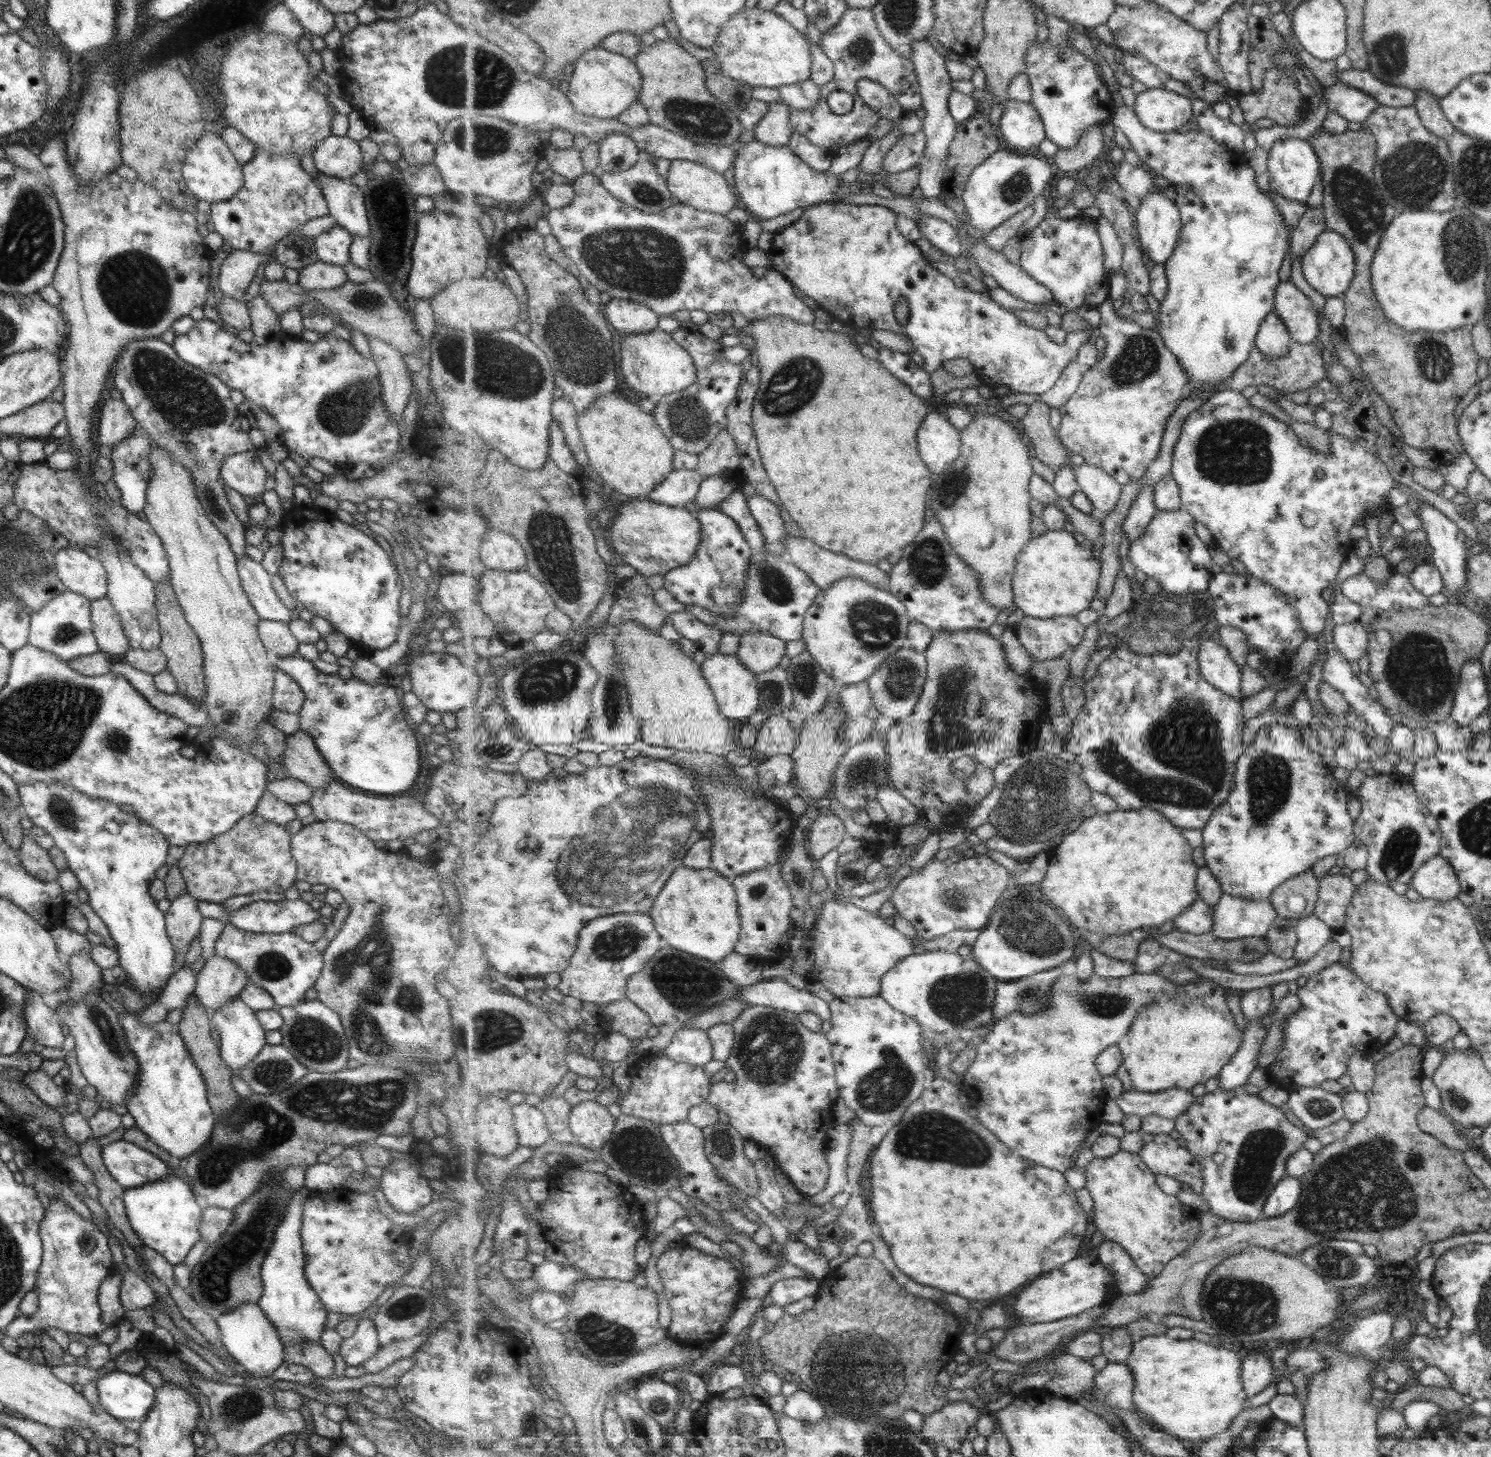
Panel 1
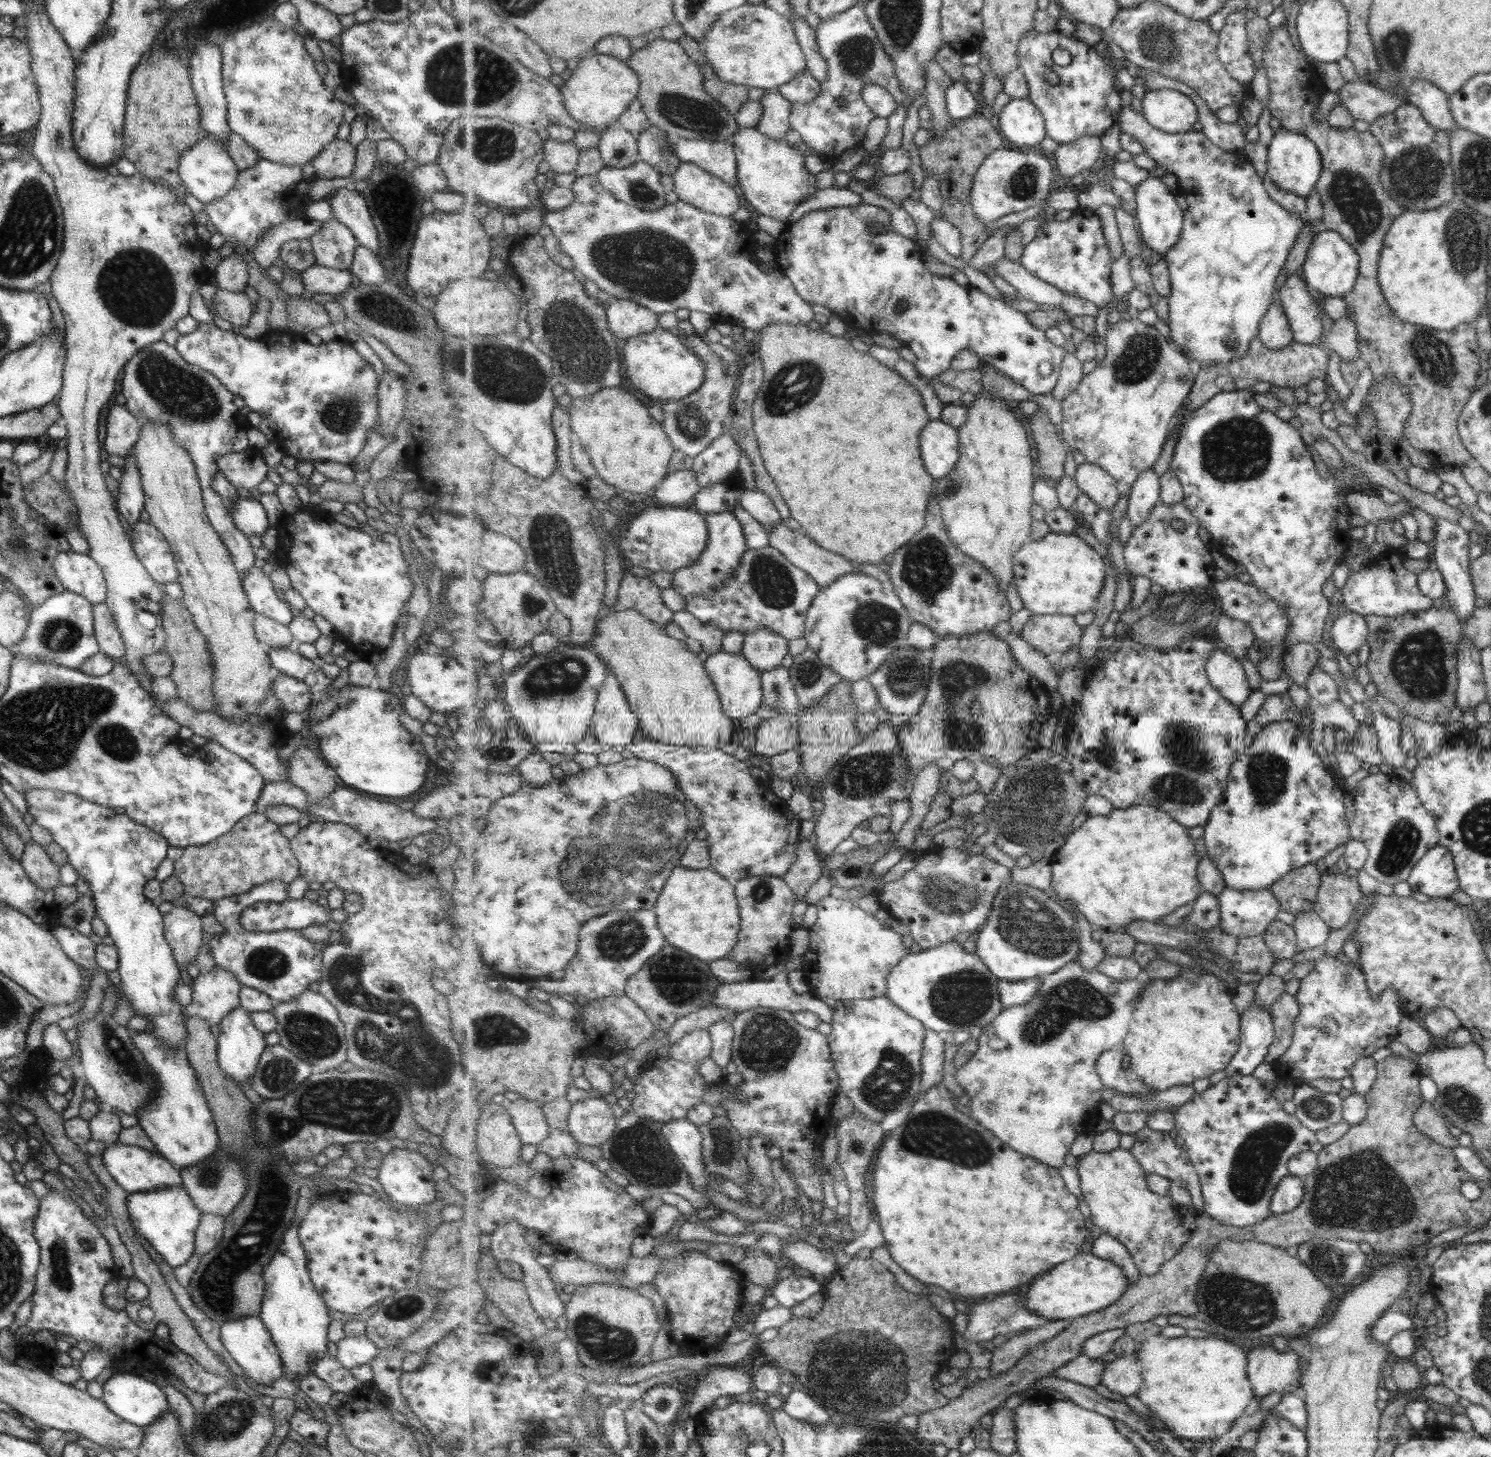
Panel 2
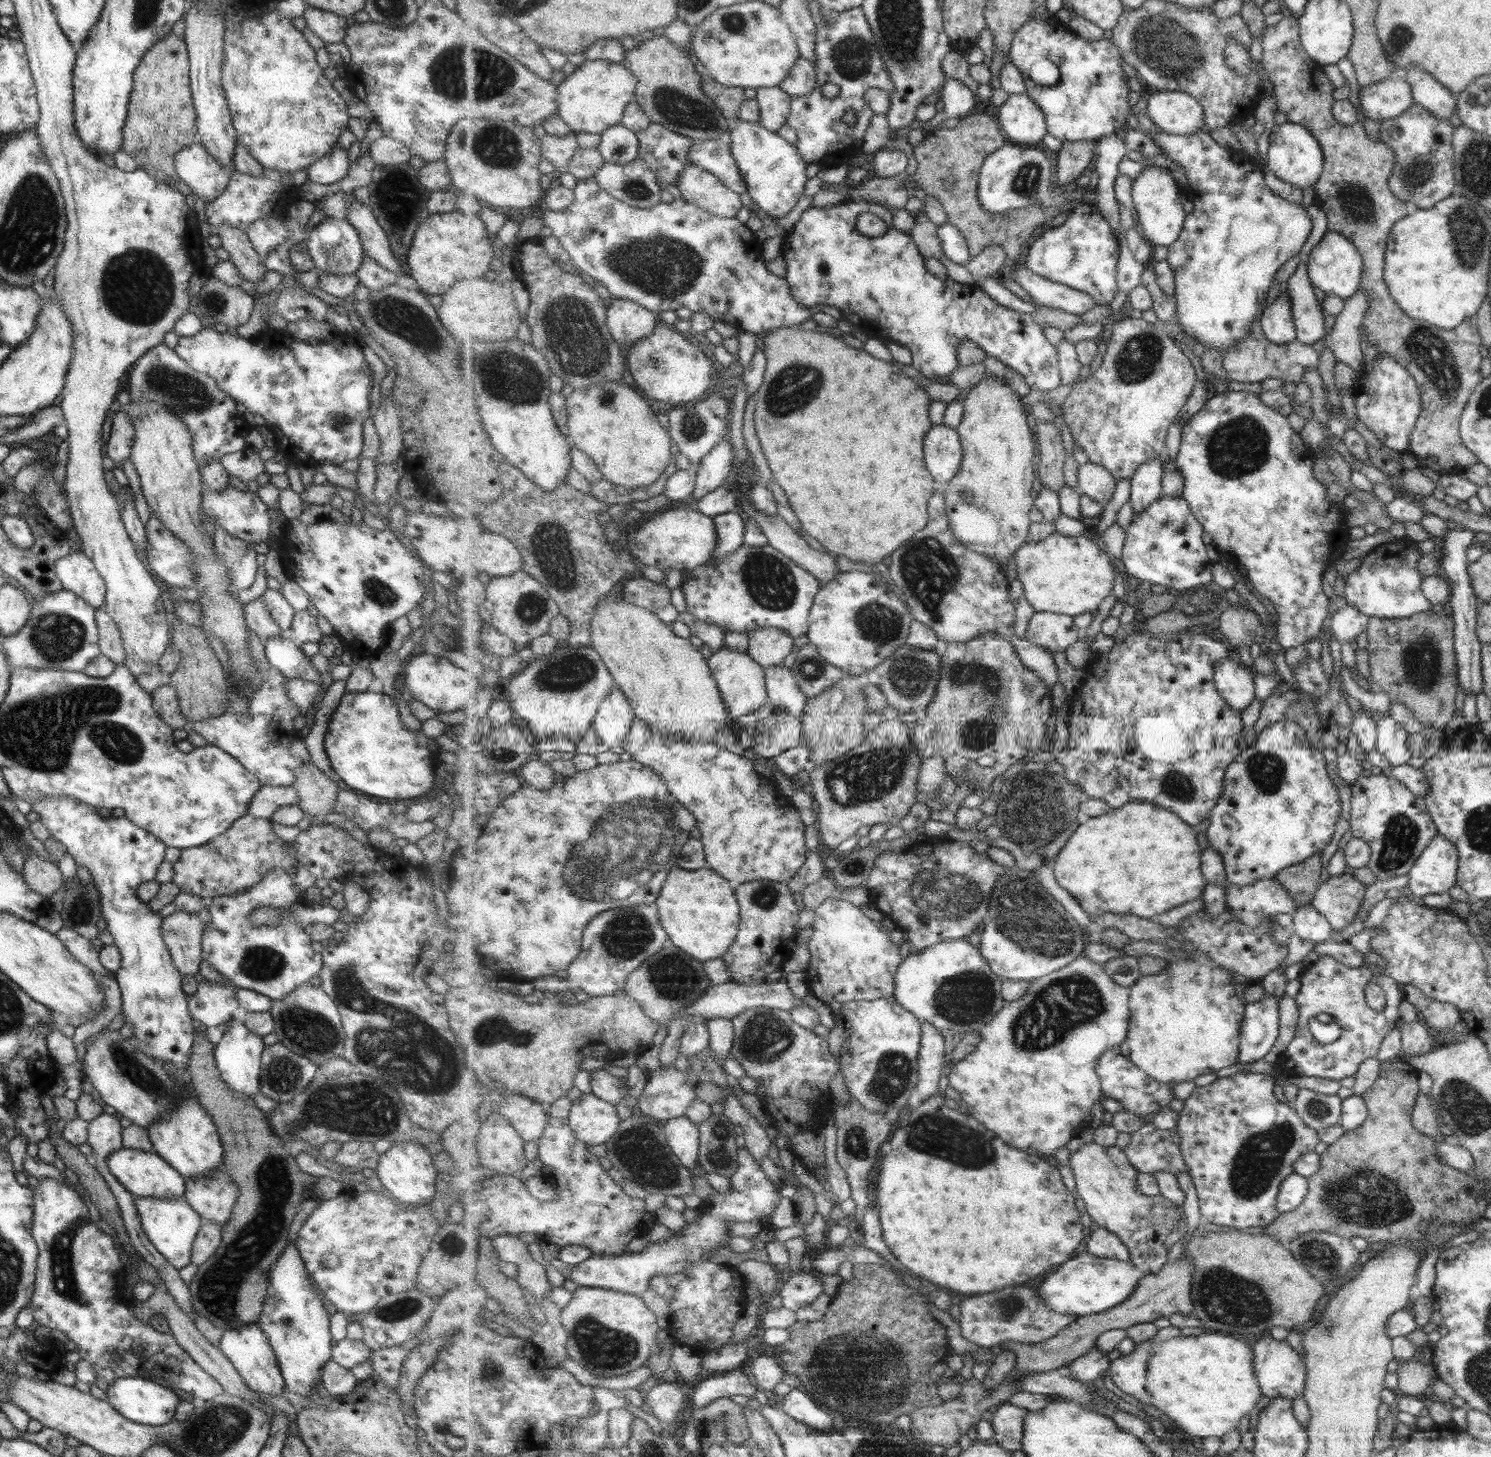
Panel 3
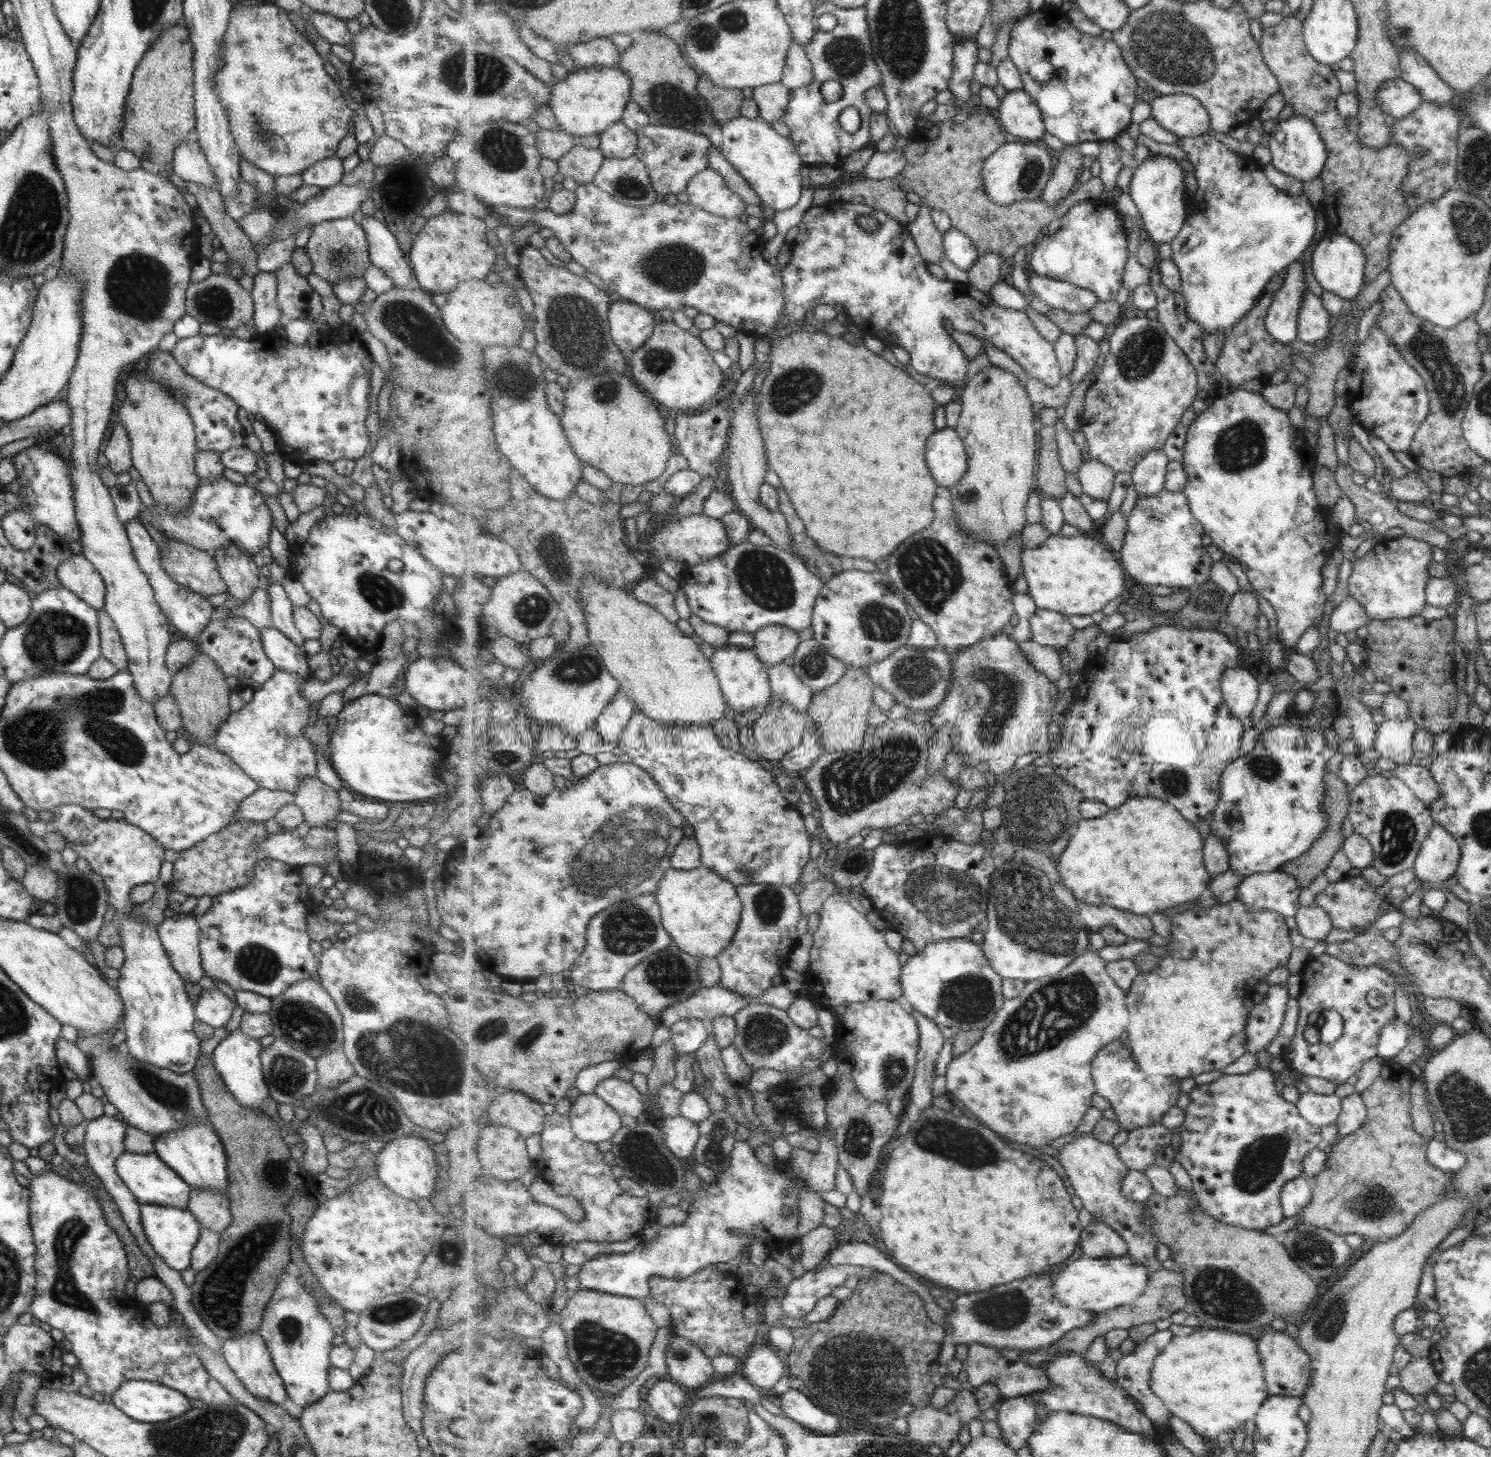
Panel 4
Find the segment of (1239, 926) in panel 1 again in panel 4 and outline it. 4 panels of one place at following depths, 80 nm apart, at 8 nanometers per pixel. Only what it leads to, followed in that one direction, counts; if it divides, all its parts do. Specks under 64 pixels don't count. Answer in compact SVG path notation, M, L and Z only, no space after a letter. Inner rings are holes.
M1278 869L1252 874L1243 879L1243 882L1235 889L1238 892L1236 898L1250 906L1250 910L1275 910L1279 914L1293 916L1299 907L1297 896L1301 886L1298 886L1297 878Z

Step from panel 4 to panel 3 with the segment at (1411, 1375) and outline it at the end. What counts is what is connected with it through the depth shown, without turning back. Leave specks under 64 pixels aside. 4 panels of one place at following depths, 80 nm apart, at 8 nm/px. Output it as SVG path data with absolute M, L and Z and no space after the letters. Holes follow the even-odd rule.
M1420 1358L1399 1363L1394 1374L1397 1376L1396 1392L1401 1398L1421 1394L1427 1386L1437 1380L1431 1363L1425 1363Z

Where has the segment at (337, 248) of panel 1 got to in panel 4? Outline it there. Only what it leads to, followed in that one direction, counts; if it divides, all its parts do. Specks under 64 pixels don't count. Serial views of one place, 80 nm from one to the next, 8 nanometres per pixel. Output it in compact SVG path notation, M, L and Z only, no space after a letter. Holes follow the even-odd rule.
M356 217L329 219L314 224L304 249L310 258L312 273L329 284L346 278L360 277L365 269L371 266L363 229L358 225Z

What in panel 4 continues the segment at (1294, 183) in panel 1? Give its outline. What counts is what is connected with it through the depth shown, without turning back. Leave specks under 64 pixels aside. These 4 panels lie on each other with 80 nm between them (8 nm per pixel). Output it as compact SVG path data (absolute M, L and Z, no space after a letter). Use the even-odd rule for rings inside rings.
M1292 115L1287 120L1278 122L1268 135L1267 147L1271 154L1270 163L1273 168L1287 176L1292 176L1301 183L1313 180L1321 172L1327 153L1322 140L1319 138L1317 128L1309 119L1305 119L1301 115ZM1277 132L1283 134L1281 142L1275 141L1273 137Z

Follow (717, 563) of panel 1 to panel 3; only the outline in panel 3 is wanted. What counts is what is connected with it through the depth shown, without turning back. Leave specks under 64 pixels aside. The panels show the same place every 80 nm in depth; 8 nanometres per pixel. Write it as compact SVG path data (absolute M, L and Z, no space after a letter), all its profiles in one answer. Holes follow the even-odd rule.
M731 511L725 514L714 516L717 531L719 531L719 546L709 562L711 565L727 559L735 550L745 545L747 524L742 511Z

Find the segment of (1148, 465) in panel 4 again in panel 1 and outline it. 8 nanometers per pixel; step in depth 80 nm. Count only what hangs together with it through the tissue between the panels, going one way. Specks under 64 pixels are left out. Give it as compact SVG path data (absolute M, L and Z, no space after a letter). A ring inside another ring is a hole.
M1146 484L1139 496L1133 502L1131 510L1123 523L1124 535L1129 537L1131 544L1135 543L1143 532L1149 527L1149 523L1159 513L1155 504L1155 484Z

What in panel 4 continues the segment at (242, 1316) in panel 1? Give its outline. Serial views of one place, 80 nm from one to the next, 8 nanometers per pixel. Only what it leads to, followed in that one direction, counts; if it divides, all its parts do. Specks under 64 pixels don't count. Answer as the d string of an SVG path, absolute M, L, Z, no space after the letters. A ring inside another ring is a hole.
M258 1331L222 1341L220 1354L234 1372L236 1378L244 1384L244 1389L249 1394L279 1406L287 1397L281 1377L273 1366L271 1353L267 1350L264 1340L260 1337Z

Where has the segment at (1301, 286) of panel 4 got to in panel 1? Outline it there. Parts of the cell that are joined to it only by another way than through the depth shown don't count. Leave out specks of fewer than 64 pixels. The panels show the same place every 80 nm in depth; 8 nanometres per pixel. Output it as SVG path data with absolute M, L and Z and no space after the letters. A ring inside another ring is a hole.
M1274 312L1267 314L1259 326L1255 346L1266 360L1281 358L1288 353L1289 332L1287 332L1282 319Z

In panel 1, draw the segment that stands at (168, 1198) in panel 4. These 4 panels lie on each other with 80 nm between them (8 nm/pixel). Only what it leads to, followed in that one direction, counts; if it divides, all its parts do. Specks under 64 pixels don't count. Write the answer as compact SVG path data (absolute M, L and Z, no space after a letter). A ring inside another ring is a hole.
M123 1140L103 1146L100 1156L110 1177L123 1189L172 1174L159 1158Z

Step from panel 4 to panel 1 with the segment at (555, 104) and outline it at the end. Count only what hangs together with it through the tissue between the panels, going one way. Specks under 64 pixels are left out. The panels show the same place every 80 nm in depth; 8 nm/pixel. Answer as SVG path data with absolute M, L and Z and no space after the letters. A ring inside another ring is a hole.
M601 46L587 50L575 63L574 73L569 79L568 98L577 112L589 117L618 119L635 101L638 101L643 85L643 76L633 59L623 54L605 50Z

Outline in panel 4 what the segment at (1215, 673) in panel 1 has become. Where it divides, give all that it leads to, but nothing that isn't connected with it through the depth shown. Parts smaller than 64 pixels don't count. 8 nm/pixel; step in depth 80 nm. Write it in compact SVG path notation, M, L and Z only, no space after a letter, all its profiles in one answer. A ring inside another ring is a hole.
M1231 668L1223 674L1222 693L1235 718L1247 720L1255 710L1257 680L1253 668Z

